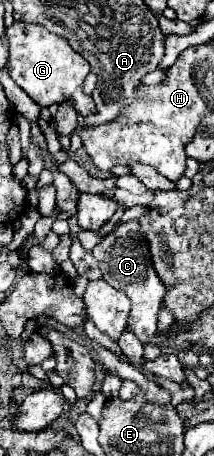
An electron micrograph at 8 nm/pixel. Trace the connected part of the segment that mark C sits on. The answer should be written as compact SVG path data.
M127 220L121 222L113 232L109 232L93 250L95 258L99 260L99 268L103 272L103 280L109 282L113 288L125 290L125 294L131 300L131 312L127 318L127 330L133 332L139 340L149 342L155 336L157 330L157 312L163 306L165 298L165 284L157 276L153 262L151 262L151 252L145 240L145 234L141 230L139 220Z

